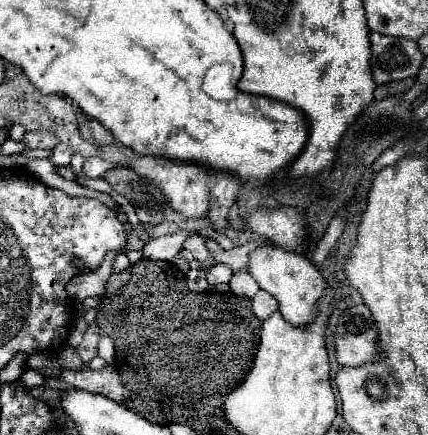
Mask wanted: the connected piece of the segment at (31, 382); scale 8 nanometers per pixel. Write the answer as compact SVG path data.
M25 370L21 374L21 382L25 382L27 388L33 388L33 386L43 386L45 378L39 372L35 372L35 370Z

